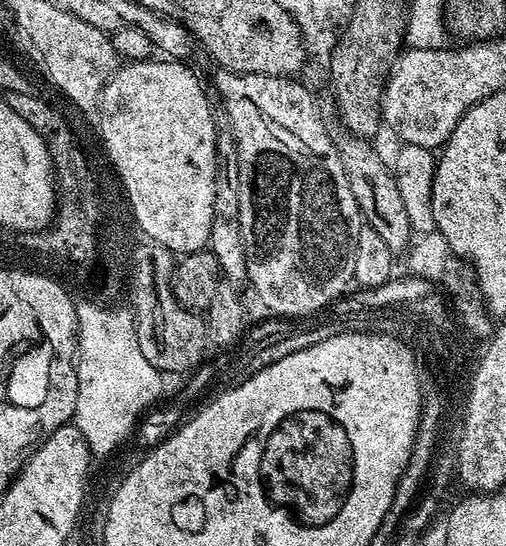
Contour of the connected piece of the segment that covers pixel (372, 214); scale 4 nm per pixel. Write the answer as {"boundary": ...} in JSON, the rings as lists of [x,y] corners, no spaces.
{"boundary":[[[343,129],[333,130],[331,137],[342,161],[342,169],[346,169],[346,181],[350,181],[350,189],[354,189],[354,201],[358,201],[363,222],[372,227],[374,233],[381,235],[382,241],[386,241],[394,253],[406,252],[414,232],[389,164],[384,164],[383,157],[372,148],[373,144],[367,139],[360,139]]]}

